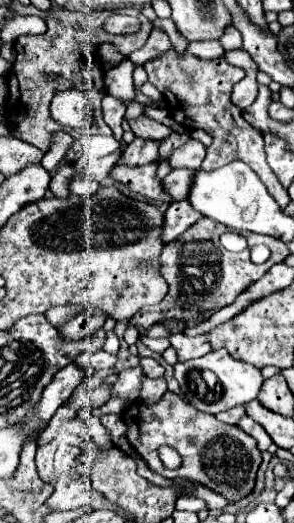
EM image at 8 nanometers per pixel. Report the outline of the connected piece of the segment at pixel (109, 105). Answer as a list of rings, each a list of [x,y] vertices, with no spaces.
[[[107,93],[103,97],[103,117],[105,117],[105,123],[113,129],[117,141],[121,143],[121,149],[119,151],[123,151],[123,147],[125,147],[123,145],[123,139],[121,139],[121,135],[123,135],[121,123],[123,123],[123,117],[125,117],[125,105],[123,105],[123,101]]]

